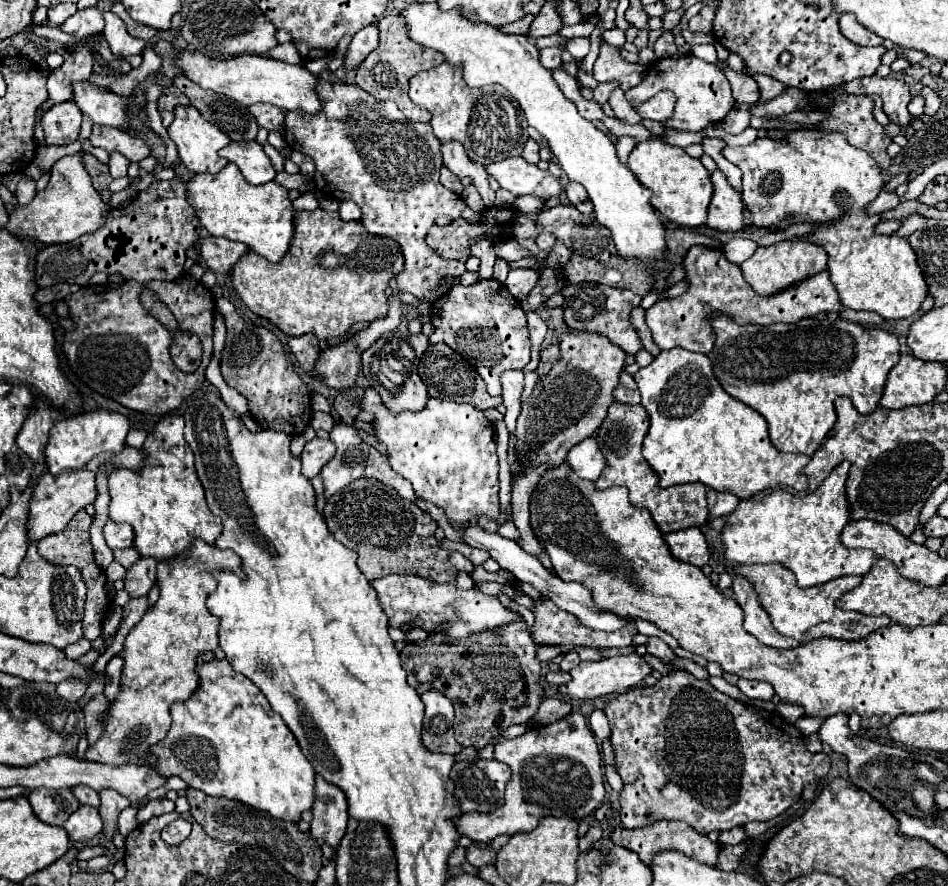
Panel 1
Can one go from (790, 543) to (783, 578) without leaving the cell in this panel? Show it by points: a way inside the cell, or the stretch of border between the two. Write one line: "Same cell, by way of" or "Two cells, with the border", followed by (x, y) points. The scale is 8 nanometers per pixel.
Two cells, with the border (734, 564), (746, 566), (769, 564), (772, 562), (783, 564), (794, 573), (798, 586), (802, 588), (824, 585), (826, 582), (843, 575), (863, 577)

